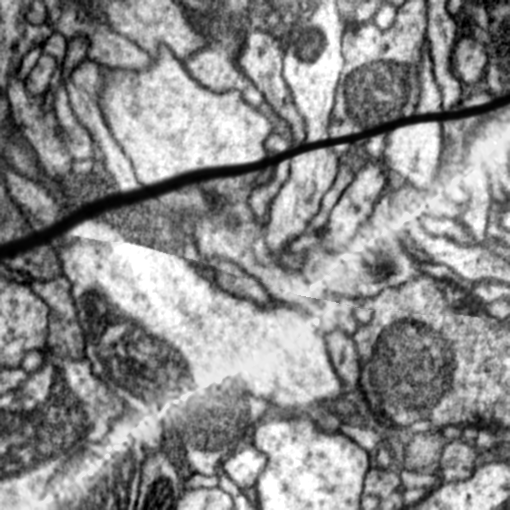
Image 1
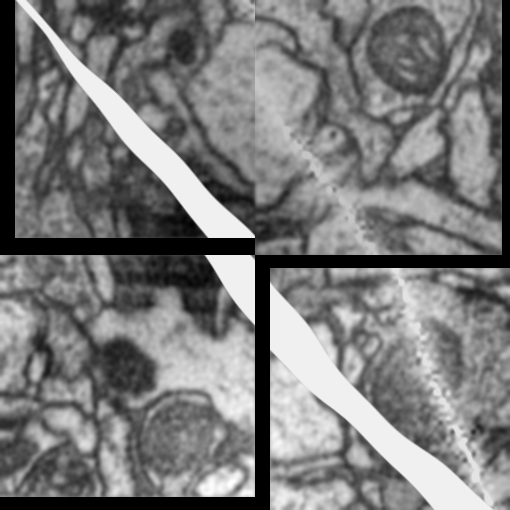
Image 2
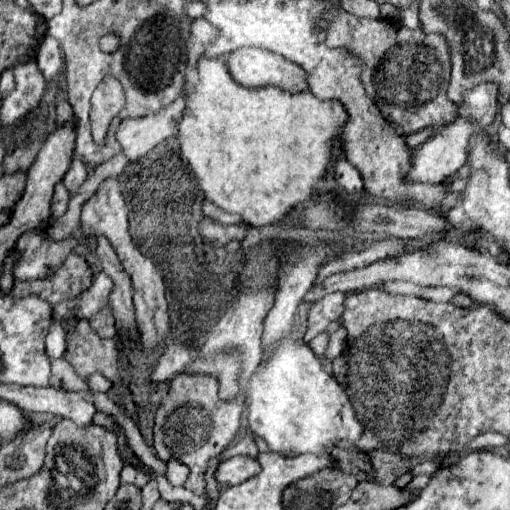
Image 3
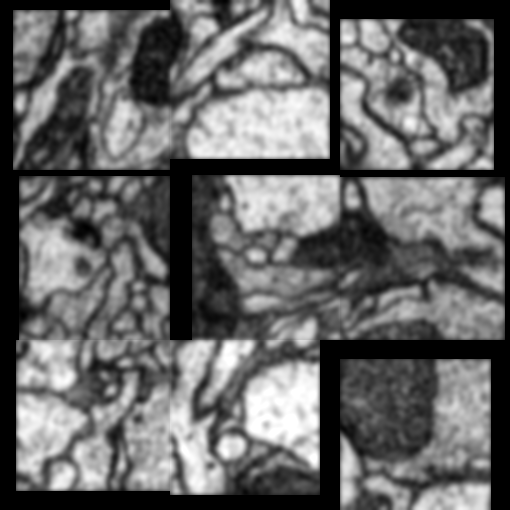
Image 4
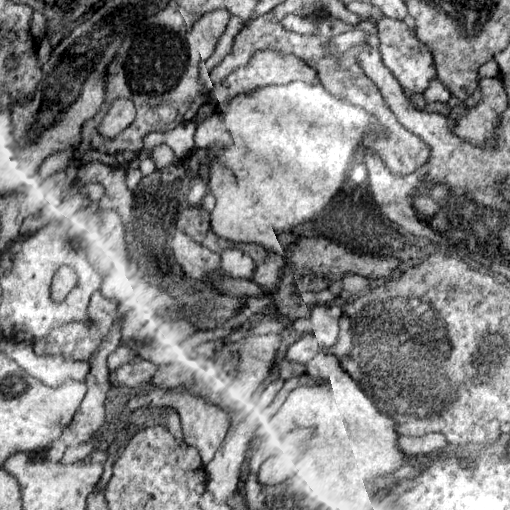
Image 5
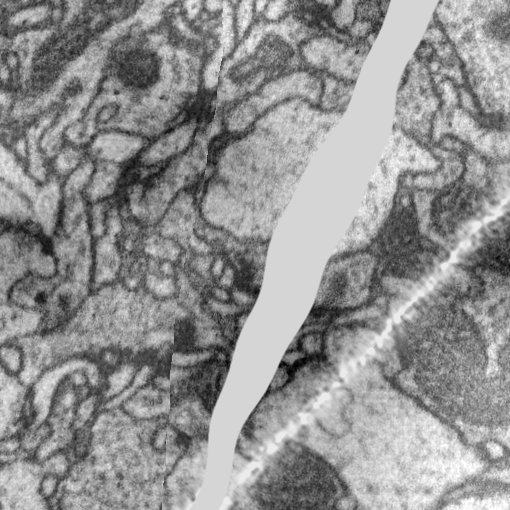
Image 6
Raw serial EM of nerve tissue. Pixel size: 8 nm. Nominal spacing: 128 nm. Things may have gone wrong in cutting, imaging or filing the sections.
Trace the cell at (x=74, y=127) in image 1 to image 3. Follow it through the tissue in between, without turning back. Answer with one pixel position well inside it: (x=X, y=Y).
(x=137, y=136)

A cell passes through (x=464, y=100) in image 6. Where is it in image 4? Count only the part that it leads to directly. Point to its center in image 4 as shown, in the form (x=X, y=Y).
(x=421, y=147)

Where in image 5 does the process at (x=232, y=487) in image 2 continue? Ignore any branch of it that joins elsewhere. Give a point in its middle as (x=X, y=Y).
(x=275, y=470)

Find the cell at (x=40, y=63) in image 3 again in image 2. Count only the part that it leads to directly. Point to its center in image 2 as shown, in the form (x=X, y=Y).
(x=76, y=30)

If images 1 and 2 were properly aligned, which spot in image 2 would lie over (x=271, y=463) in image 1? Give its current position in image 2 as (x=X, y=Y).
(x=241, y=479)

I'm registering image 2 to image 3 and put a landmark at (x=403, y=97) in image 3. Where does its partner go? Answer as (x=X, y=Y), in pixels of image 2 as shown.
(x=405, y=71)

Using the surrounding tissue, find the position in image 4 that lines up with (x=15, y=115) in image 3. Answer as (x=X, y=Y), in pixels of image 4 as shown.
(x=28, y=125)

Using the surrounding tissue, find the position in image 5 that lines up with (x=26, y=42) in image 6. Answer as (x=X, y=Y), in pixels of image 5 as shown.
(x=58, y=39)

